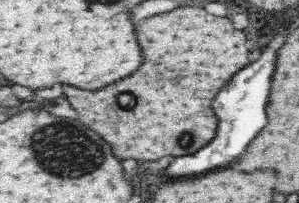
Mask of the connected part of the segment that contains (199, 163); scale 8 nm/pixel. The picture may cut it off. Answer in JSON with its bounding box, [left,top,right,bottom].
[167,47,277,177]

